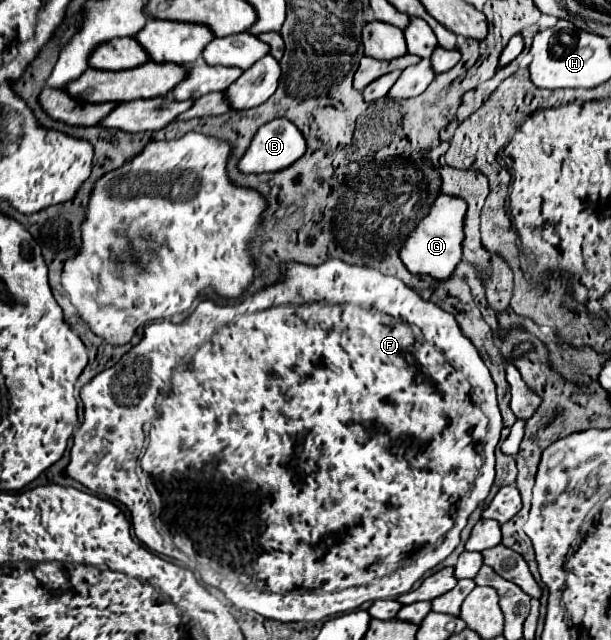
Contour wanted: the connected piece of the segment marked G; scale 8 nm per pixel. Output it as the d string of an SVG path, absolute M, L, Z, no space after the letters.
M438 194L438 198L430 204L430 212L426 218L418 222L418 226L408 234L400 248L400 260L412 274L428 274L434 280L448 280L456 266L462 260L462 240L464 240L464 216L468 204L462 198L454 198L450 194Z

